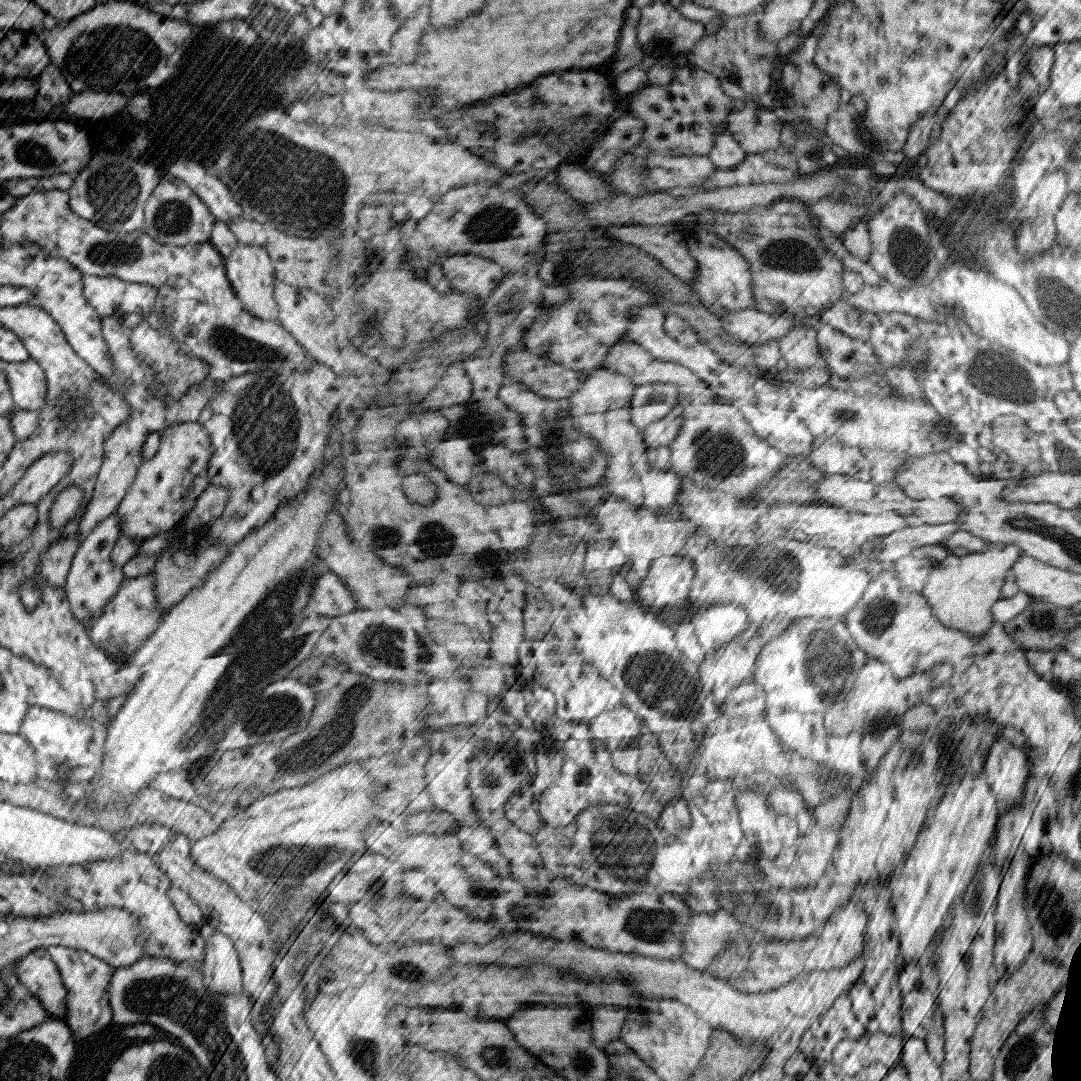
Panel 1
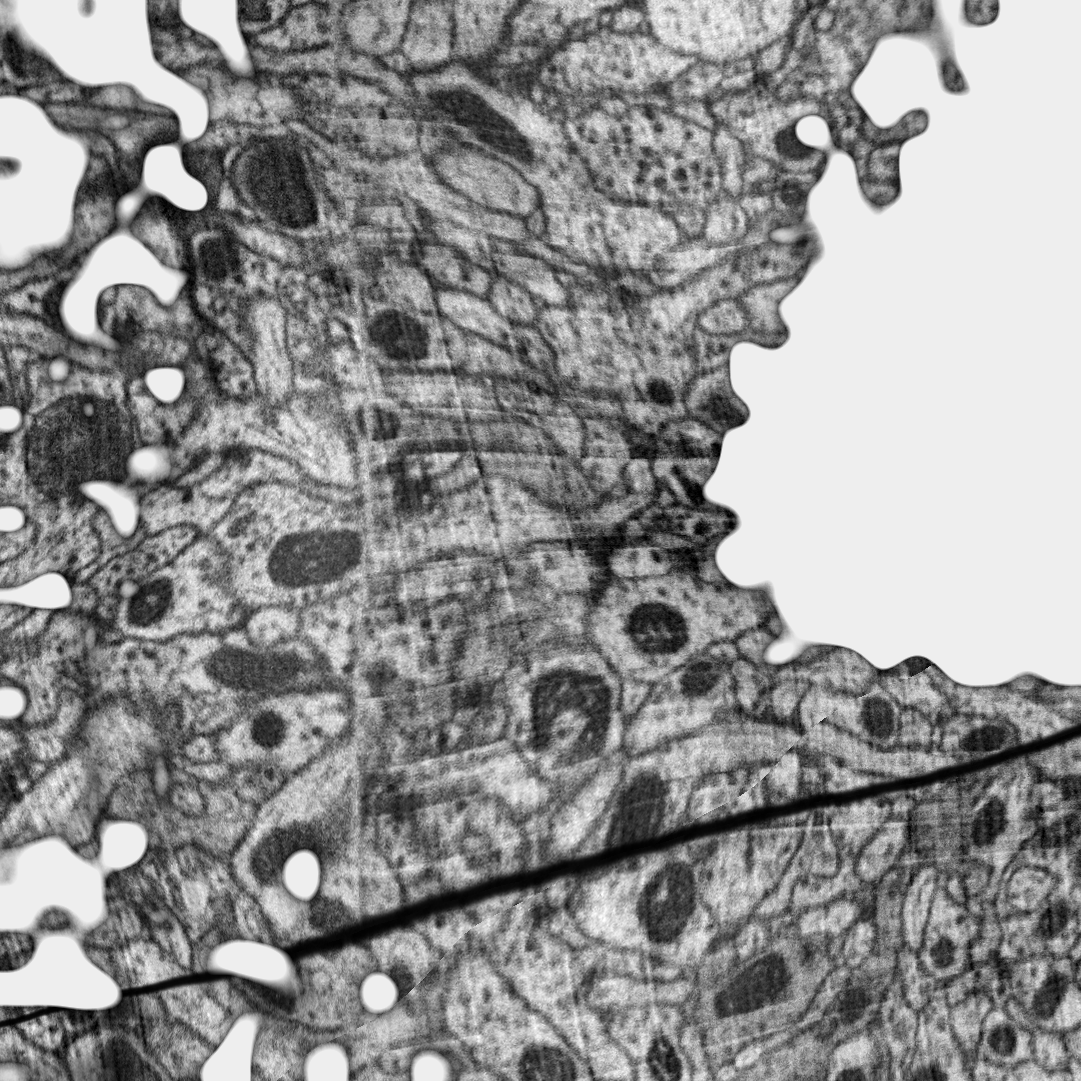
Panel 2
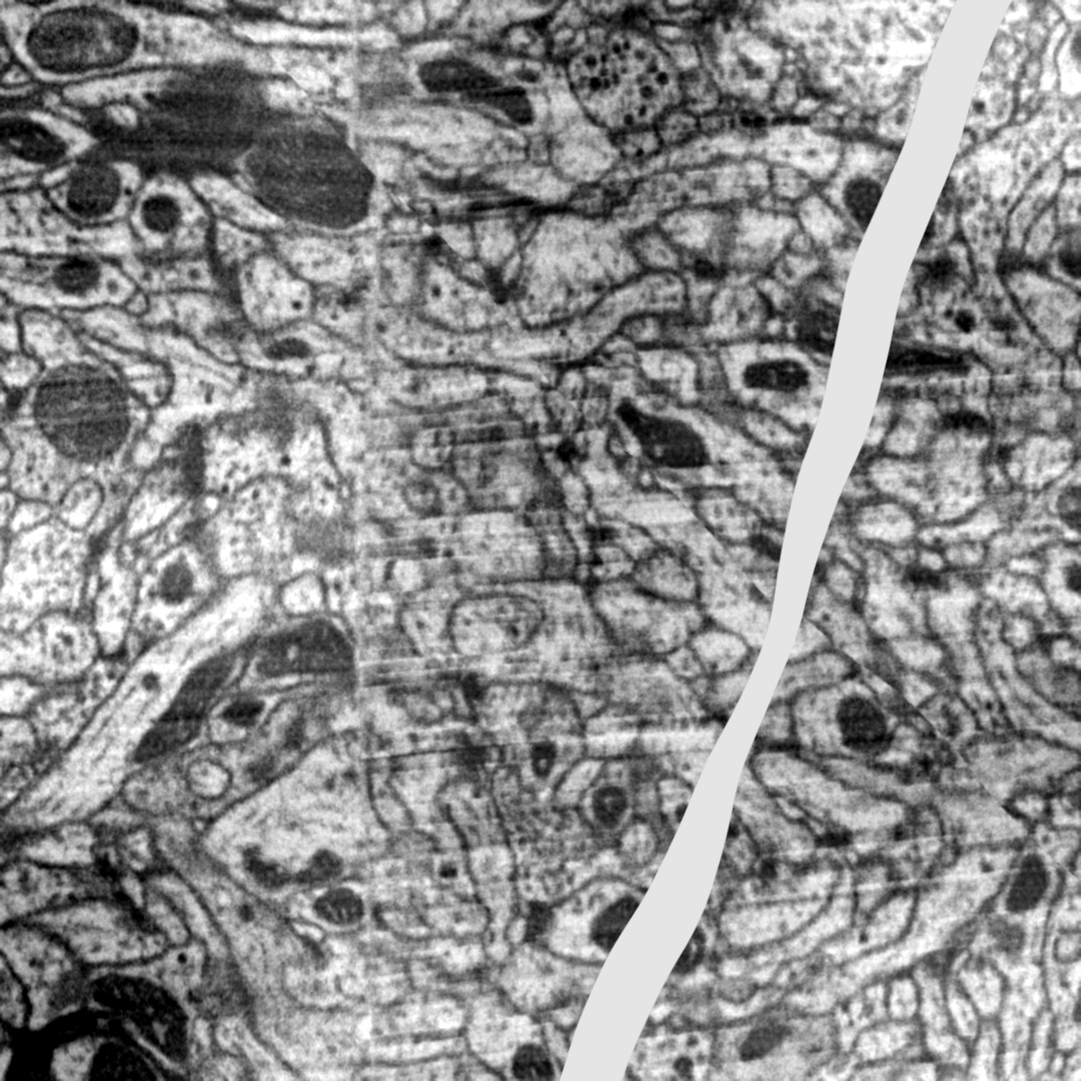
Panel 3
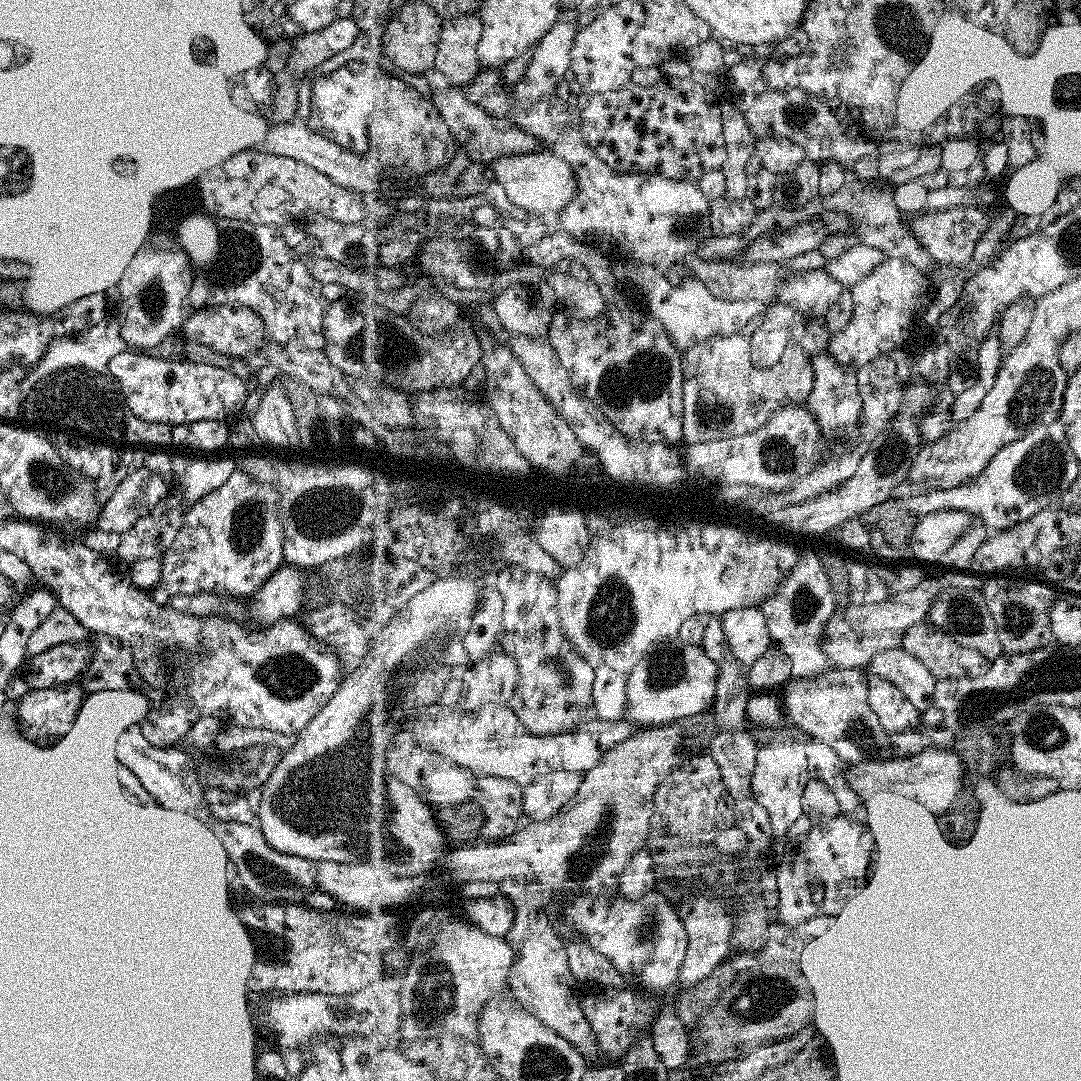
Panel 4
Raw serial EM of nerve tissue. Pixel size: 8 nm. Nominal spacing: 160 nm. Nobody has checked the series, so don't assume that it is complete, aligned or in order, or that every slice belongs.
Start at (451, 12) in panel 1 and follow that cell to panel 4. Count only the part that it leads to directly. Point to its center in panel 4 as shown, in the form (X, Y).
(460, 61)

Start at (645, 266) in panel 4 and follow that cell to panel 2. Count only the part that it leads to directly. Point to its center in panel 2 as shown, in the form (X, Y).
(715, 351)

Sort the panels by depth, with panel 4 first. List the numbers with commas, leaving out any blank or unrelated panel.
4, 2, 3, 1

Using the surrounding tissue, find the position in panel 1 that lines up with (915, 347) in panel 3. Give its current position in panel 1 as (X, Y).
(909, 384)

